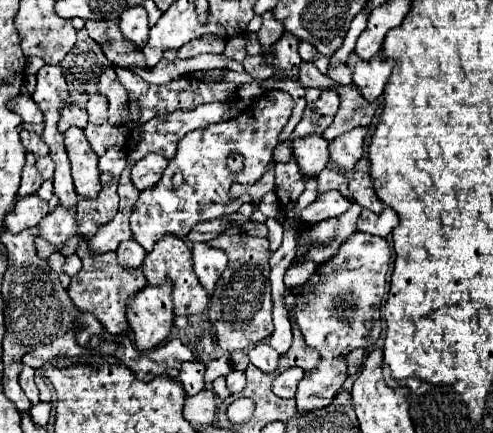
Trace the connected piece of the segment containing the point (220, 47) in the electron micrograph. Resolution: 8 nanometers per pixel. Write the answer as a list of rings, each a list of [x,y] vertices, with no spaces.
[[[210,35],[194,39],[178,51],[178,57],[188,59],[188,57],[194,57],[194,55],[200,55],[200,53],[224,53],[224,39],[210,37]]]

